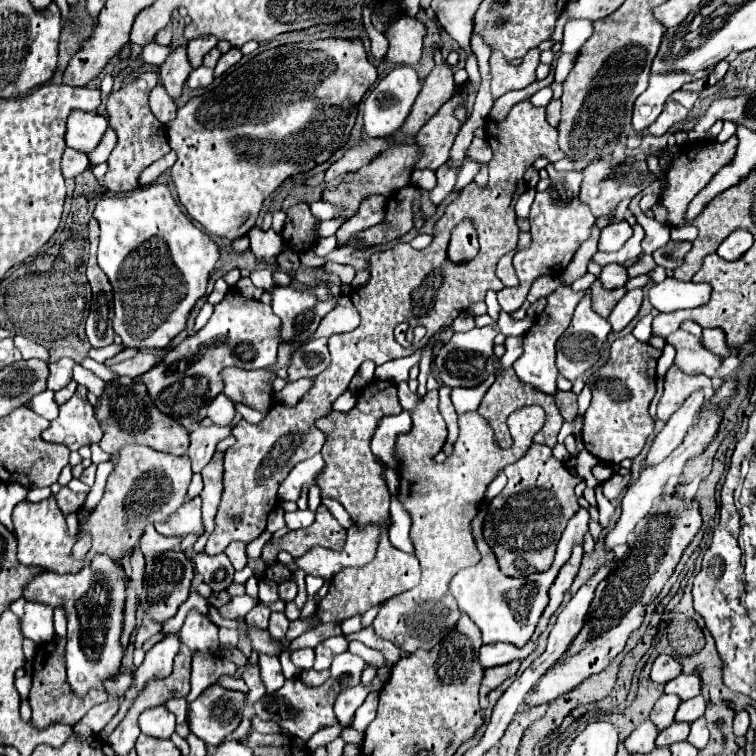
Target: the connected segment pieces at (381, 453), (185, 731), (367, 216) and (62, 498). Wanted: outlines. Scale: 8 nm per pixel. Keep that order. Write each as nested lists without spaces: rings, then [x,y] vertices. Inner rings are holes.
[[[402,410],[398,416],[386,416],[380,420],[376,432],[374,432],[374,438],[372,438],[372,452],[376,458],[380,458],[388,468],[392,468],[394,472],[400,472],[400,464],[398,464],[398,456],[394,456],[396,452],[396,440],[400,434],[408,434],[408,428],[412,428],[412,418],[410,418],[410,412],[408,410]]]
[[[184,698],[170,700],[166,704],[166,708],[176,716],[176,734],[186,738],[190,734],[190,728],[188,728],[188,704],[186,704],[186,700]]]
[[[376,194],[372,196],[372,200],[368,200],[368,204],[360,204],[358,212],[346,220],[346,224],[342,224],[336,232],[338,238],[338,246],[346,246],[346,242],[354,236],[354,232],[362,232],[366,228],[372,228],[372,224],[380,224],[380,220],[384,220],[384,196]]]
[[[68,486],[60,488],[59,492],[54,496],[56,498],[57,505],[64,514],[70,514],[70,512],[80,510],[80,508],[82,508],[82,504],[84,504],[84,500],[86,500],[86,494],[84,494],[84,492],[76,494],[76,492],[72,492]]]

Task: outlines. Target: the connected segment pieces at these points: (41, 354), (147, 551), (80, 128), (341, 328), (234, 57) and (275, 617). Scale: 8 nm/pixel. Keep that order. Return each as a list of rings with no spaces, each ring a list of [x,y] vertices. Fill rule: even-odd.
[[[14,336],[14,344],[16,348],[22,352],[22,360],[30,360],[30,358],[38,358],[38,360],[44,360],[48,362],[48,350],[24,336]]]
[[[148,526],[148,530],[144,532],[142,536],[142,542],[140,542],[140,550],[144,556],[152,556],[152,554],[160,554],[164,550],[172,550],[172,548],[180,548],[182,544],[182,538],[174,536],[174,538],[166,538],[162,534],[158,534],[154,530],[154,526]]]
[[[72,112],[68,116],[68,130],[66,130],[66,144],[80,152],[92,152],[98,142],[102,140],[108,122],[104,116],[94,112]]]
[[[343,296],[334,306],[334,310],[321,320],[318,330],[312,335],[311,339],[320,337],[329,338],[332,334],[350,332],[358,326],[358,312],[352,304],[349,296]]]
[[[230,48],[226,54],[222,54],[222,58],[218,60],[218,64],[216,64],[216,68],[214,68],[214,72],[216,72],[216,76],[220,76],[220,74],[224,74],[230,66],[234,66],[238,60],[242,58],[242,52],[240,52],[240,48]]]
[[[272,614],[270,616],[270,626],[268,626],[268,632],[276,638],[276,640],[282,640],[288,632],[288,618],[284,614]]]

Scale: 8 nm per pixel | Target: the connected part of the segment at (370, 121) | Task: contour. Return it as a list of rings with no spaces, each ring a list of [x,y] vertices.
[[[410,66],[394,68],[366,98],[364,102],[364,136],[366,138],[392,138],[400,132],[404,120],[408,118],[412,104],[416,102],[422,84]]]

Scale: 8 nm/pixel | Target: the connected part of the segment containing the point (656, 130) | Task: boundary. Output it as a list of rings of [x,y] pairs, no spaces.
[[[668,100],[668,104],[666,104],[664,110],[662,110],[662,114],[658,116],[658,120],[656,120],[654,124],[648,126],[648,130],[650,130],[652,136],[662,136],[662,134],[666,134],[676,122],[686,120],[688,114],[690,114],[690,112],[688,112],[684,106],[680,106],[680,104],[674,102],[674,100]]]

